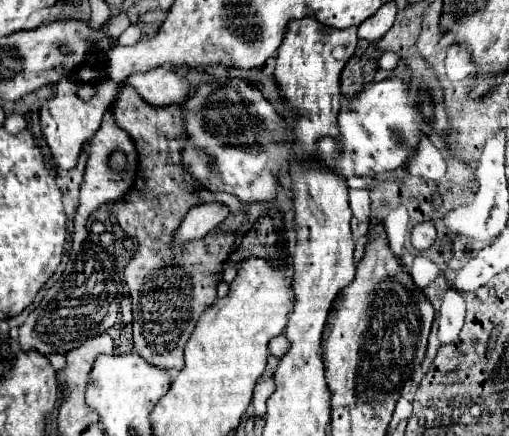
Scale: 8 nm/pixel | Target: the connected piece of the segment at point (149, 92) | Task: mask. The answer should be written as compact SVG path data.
M164 67L152 69L150 73L136 73L128 83L142 95L144 101L150 101L154 107L182 103L192 91L192 85L184 77L178 77L174 71Z

